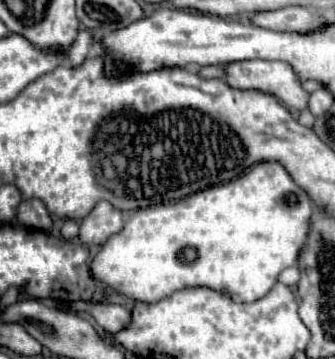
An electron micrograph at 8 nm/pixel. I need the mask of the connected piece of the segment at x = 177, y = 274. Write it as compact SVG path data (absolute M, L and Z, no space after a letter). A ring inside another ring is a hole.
M260 162L230 182L216 184L186 198L137 209L124 224L124 230L108 238L90 268L94 278L140 302L158 302L190 286L208 286L230 296L234 302L256 302L270 292L284 268L298 262L310 234L312 212L314 204L310 196L290 178L280 162ZM186 250L196 250L196 258L188 260Z

